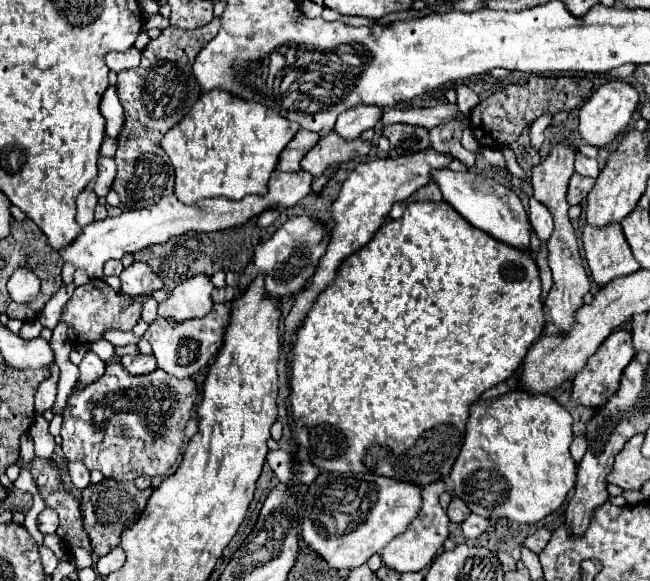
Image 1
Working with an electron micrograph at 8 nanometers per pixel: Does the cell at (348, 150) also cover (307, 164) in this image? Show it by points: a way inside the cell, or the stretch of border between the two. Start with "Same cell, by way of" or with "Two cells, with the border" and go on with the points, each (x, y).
Same cell, by way of (318, 161)

